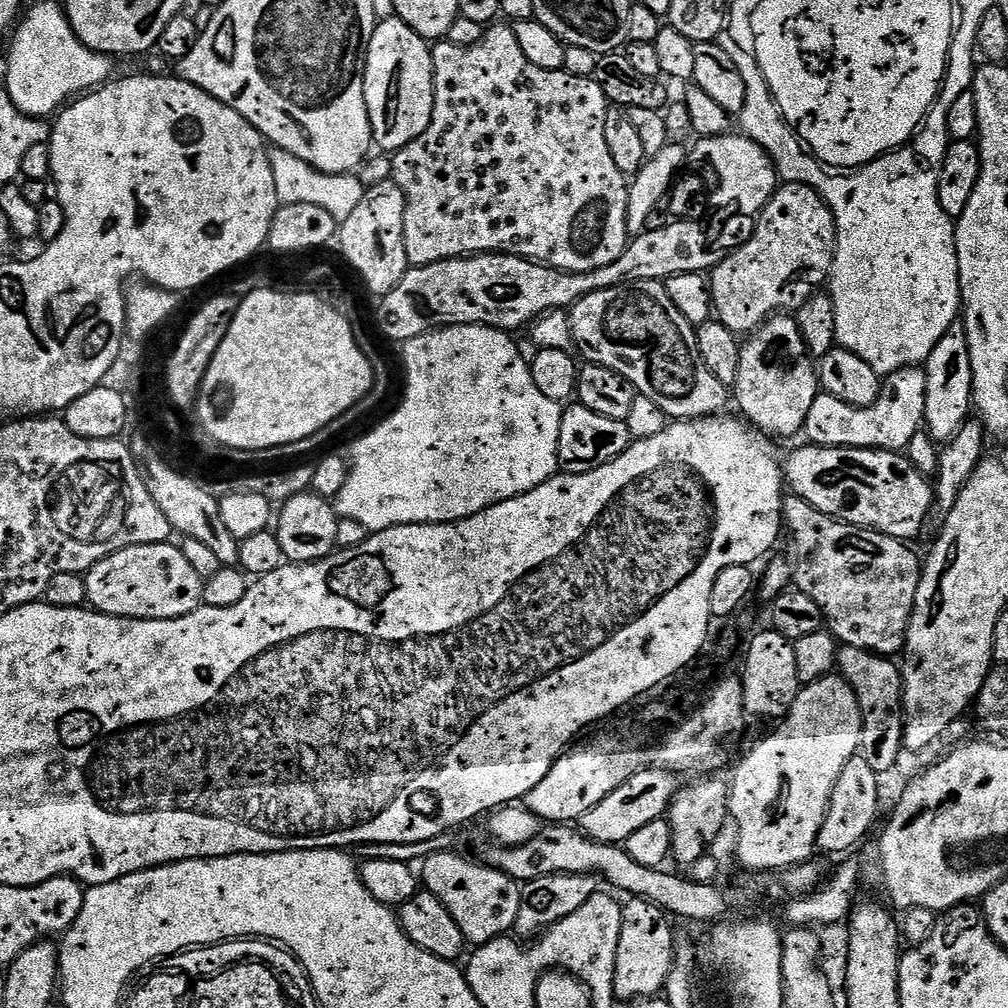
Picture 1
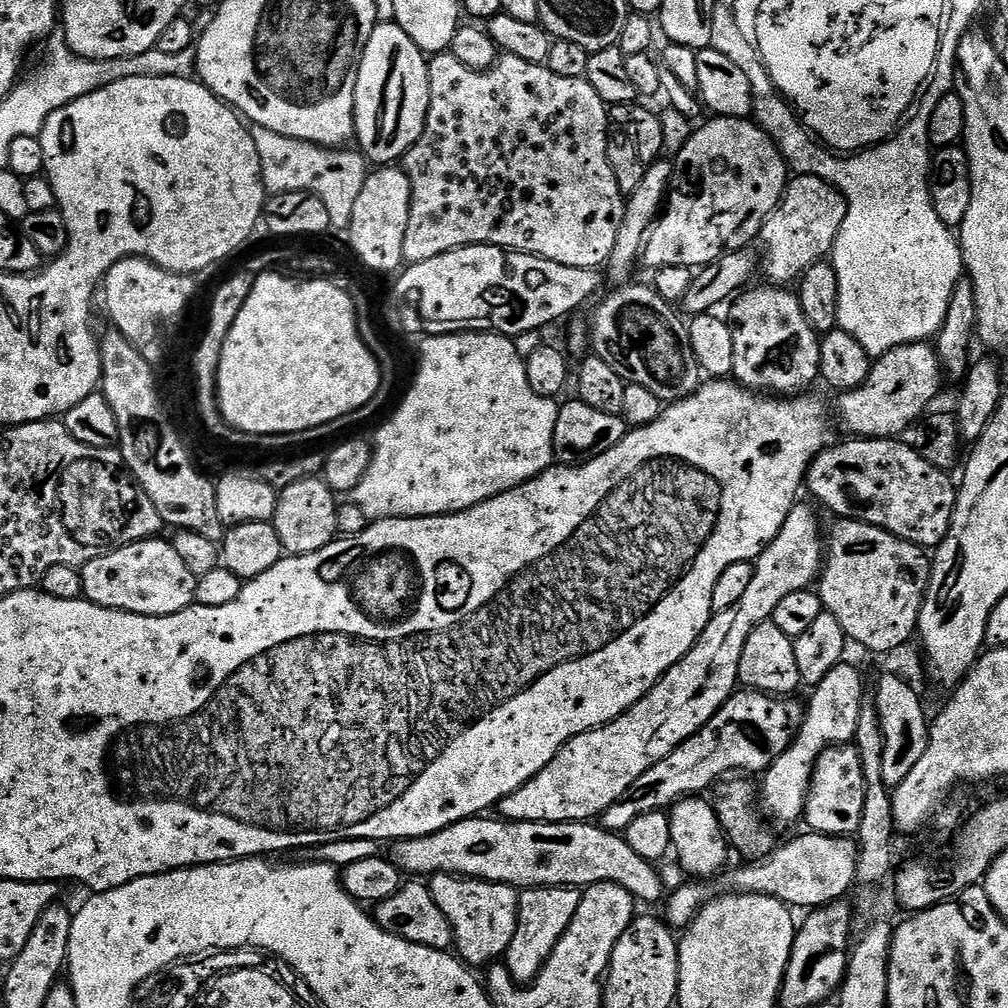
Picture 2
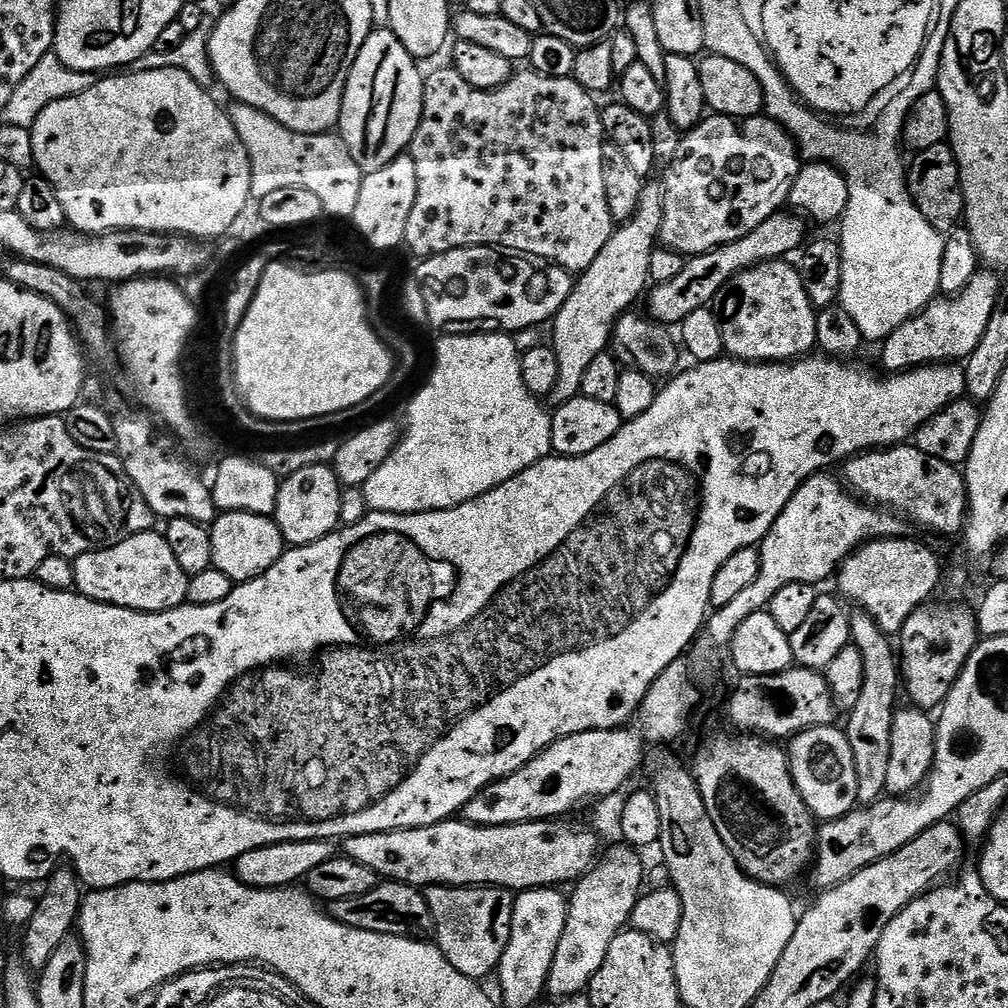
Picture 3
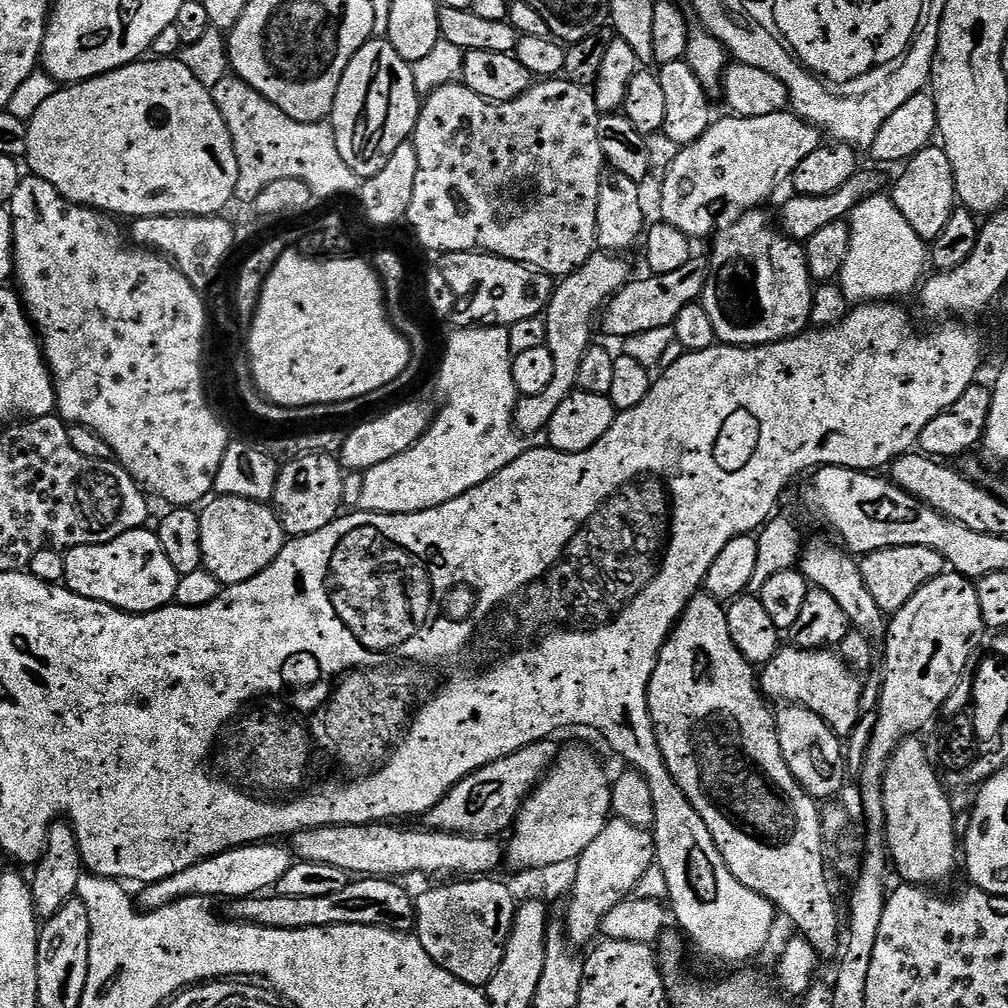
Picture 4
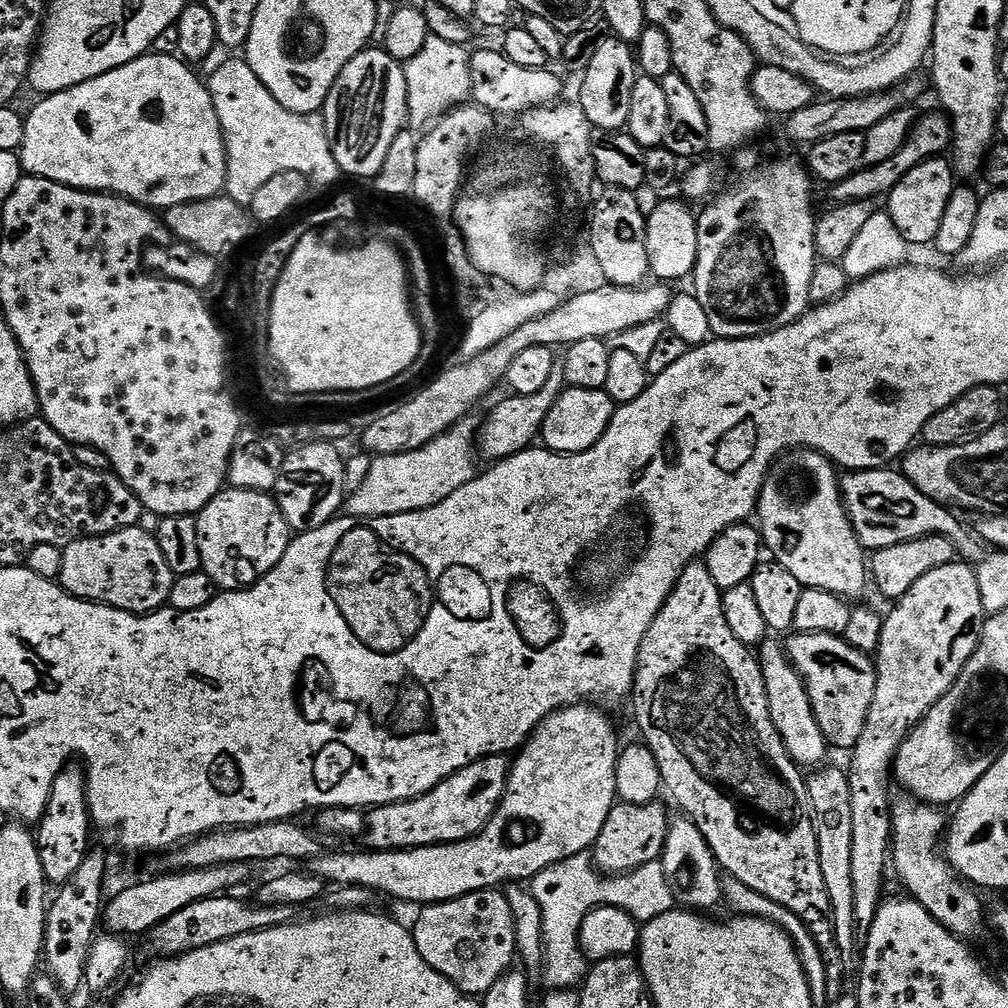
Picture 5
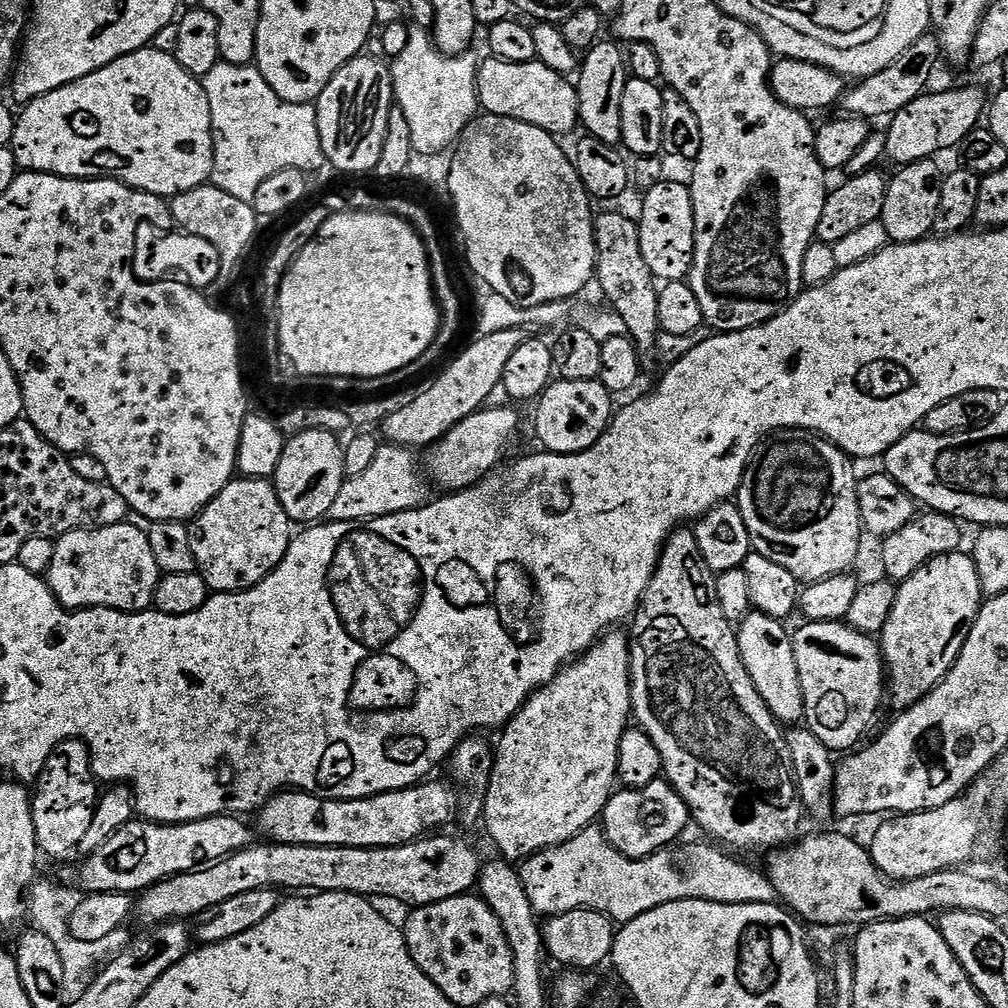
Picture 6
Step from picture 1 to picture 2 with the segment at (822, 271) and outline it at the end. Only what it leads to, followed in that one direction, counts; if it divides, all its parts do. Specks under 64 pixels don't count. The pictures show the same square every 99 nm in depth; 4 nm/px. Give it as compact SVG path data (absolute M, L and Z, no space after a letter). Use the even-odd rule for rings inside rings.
M793 175L784 188L784 197L778 206L765 218L760 228L758 244L764 247L762 256L762 272L769 276L771 283L776 286L788 286L799 281L800 275L810 266L821 263L831 253L834 242L838 238L838 230L842 230L842 222L846 218L848 207L844 196L839 190L817 176Z

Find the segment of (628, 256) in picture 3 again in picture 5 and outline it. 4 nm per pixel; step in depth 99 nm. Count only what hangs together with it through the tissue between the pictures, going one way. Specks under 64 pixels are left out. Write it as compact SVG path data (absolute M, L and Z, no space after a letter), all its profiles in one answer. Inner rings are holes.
M557 370L550 374L546 386L534 394L508 394L505 400L500 400L492 408L492 413L485 418L484 424L478 428L478 448L481 453L489 456L489 461L504 460L531 448L537 443L538 437L543 433L546 414L550 414L550 406L560 397L566 385L563 371Z

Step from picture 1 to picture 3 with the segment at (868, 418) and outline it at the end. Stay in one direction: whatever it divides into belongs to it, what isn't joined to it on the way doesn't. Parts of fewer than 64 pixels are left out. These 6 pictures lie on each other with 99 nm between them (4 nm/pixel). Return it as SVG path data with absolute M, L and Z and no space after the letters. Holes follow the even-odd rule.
M978 270L974 278L970 278L966 290L962 290L957 296L931 300L914 319L898 326L898 330L891 332L879 345L880 364L885 368L883 371L895 374L929 364L967 361L970 353L978 346L978 342L982 342L982 334L986 334L986 326L990 323L990 314L994 314L997 303L1001 299L999 279L1001 280L1001 277L995 271Z

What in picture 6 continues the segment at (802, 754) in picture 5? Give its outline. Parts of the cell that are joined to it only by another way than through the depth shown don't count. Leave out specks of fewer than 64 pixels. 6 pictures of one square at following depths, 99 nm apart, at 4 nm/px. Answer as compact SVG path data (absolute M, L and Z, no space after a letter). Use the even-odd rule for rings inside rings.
M753 610L745 620L739 621L736 641L742 654L742 662L758 694L762 694L762 702L766 702L770 714L781 725L796 726L804 720L802 682L798 678L798 662L794 662L792 636L784 627L781 621Z

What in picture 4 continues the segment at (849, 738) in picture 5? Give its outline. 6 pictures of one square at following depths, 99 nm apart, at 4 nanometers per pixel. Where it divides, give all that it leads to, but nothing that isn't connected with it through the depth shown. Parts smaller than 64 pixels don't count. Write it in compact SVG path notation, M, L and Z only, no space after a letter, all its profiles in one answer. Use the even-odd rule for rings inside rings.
M781 647L775 658L763 665L758 676L760 691L769 701L784 700L785 705L800 704L828 723L833 732L847 738L862 715L860 697L864 695L861 677L835 651L823 648Z

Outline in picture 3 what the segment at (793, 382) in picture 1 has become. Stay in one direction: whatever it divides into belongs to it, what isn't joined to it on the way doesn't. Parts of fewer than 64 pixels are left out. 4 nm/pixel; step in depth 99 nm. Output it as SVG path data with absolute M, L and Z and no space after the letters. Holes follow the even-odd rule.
M787 259L768 260L765 264L756 264L753 268L747 268L745 272L738 273L734 279L728 280L722 290L718 290L714 301L714 311L722 326L722 342L725 353L733 360L744 360L747 364L779 364L801 359L816 348L816 314L817 309L813 308L810 298L806 298L806 290L802 286L799 267L788 265Z

